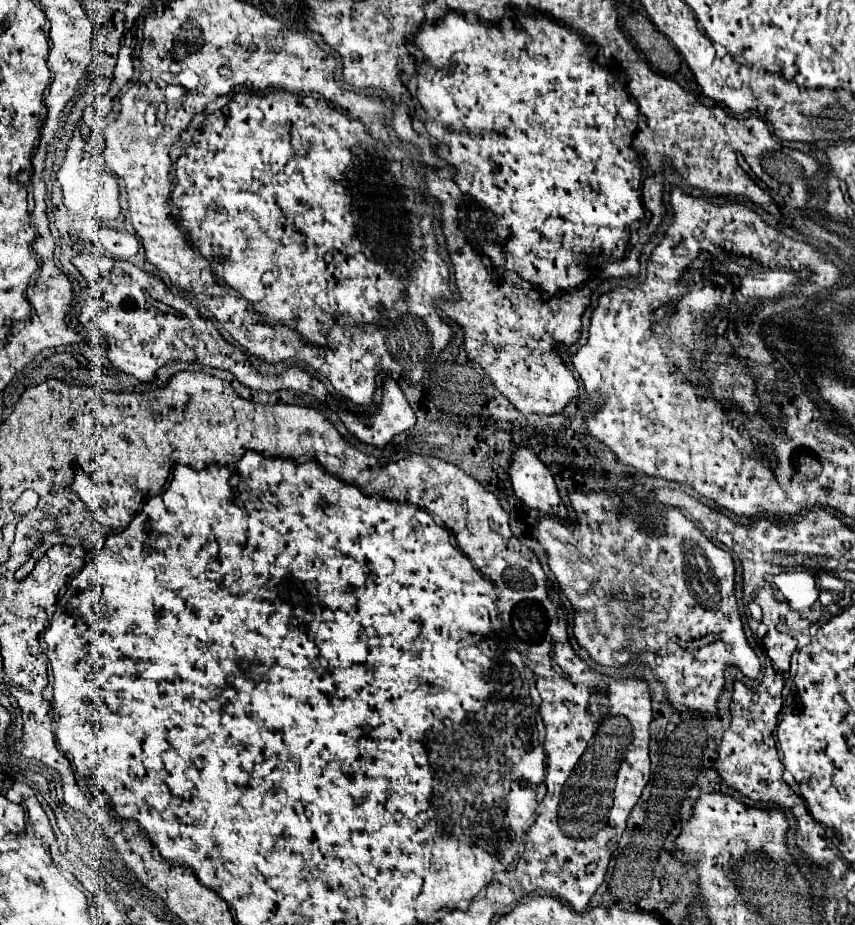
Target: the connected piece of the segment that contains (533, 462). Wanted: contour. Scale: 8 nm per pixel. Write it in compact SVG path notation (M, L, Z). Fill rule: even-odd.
M515 449L511 463L511 483L515 495L529 509L559 517L561 521L569 519L567 507L563 505L557 493L557 485L553 481L551 471L539 461L539 457L531 449Z

